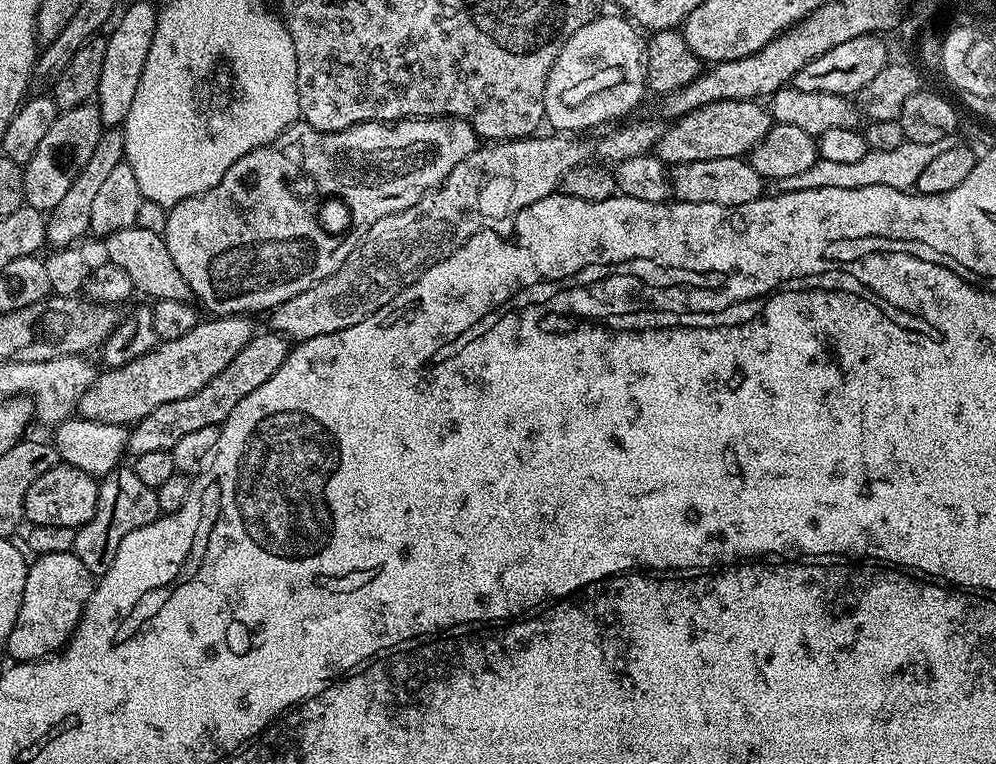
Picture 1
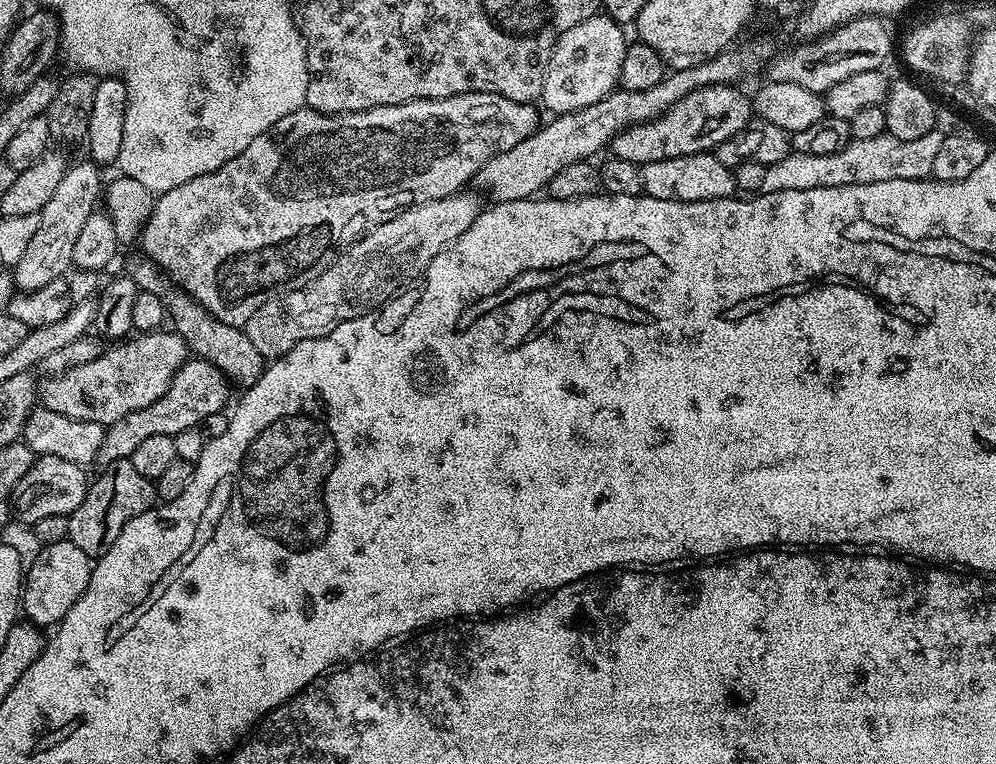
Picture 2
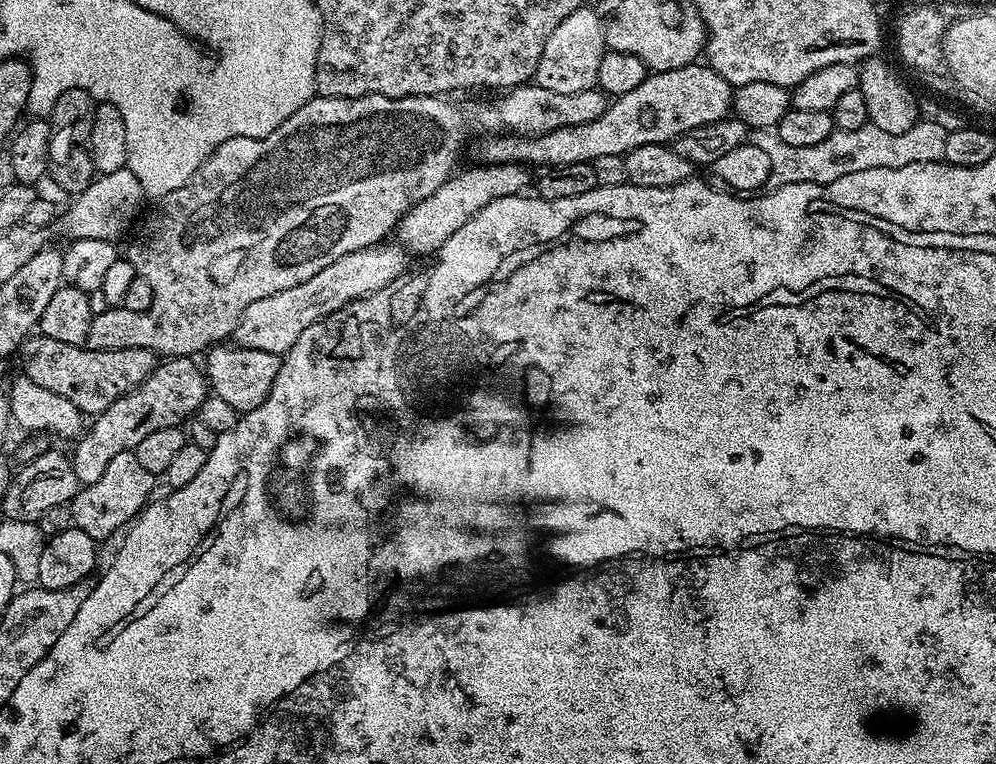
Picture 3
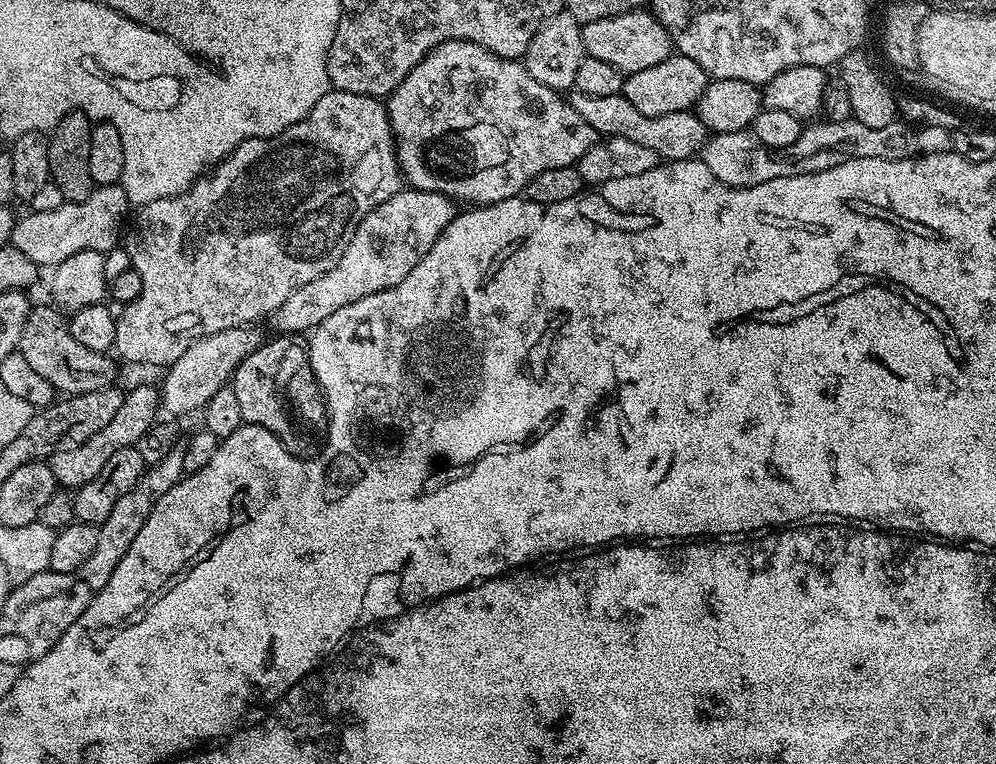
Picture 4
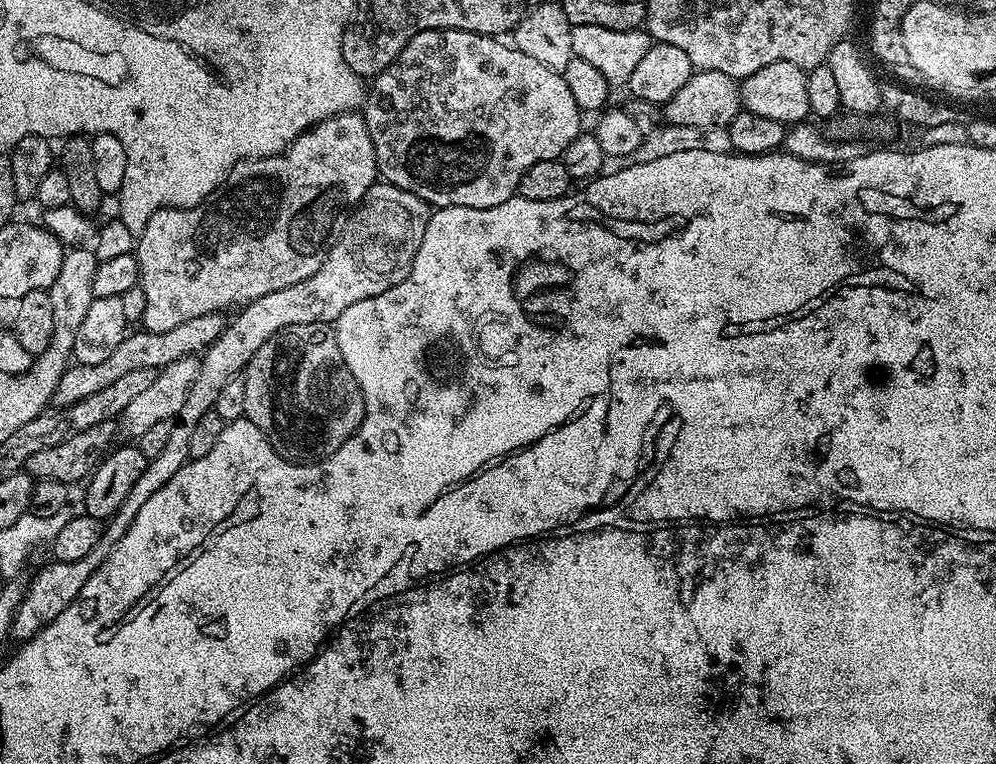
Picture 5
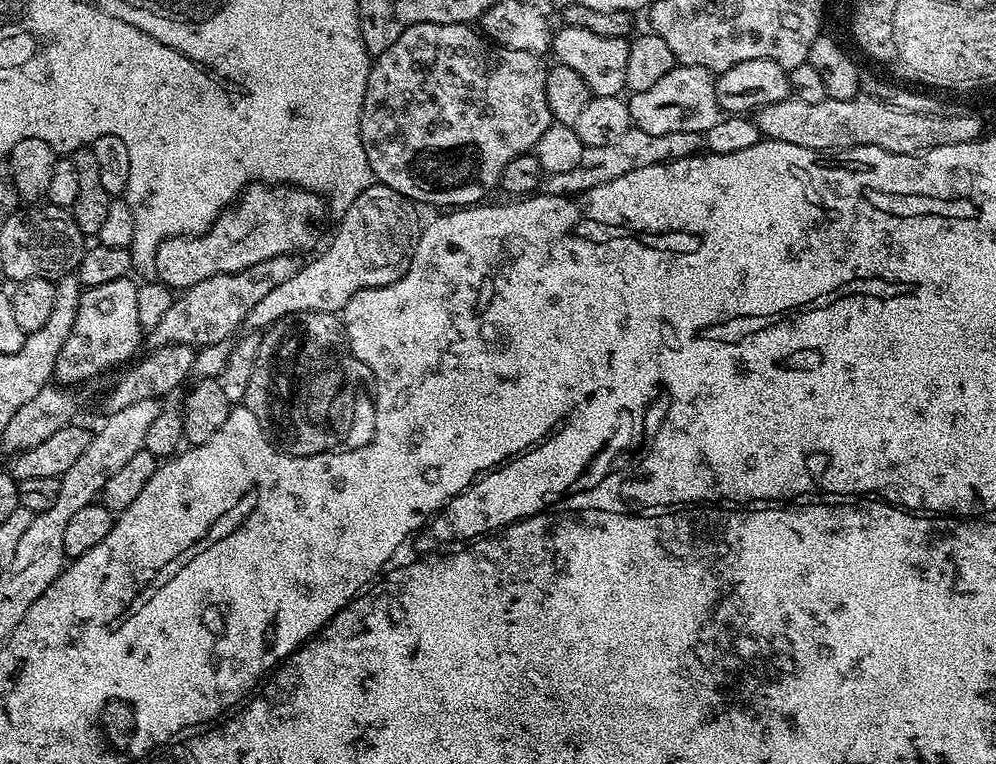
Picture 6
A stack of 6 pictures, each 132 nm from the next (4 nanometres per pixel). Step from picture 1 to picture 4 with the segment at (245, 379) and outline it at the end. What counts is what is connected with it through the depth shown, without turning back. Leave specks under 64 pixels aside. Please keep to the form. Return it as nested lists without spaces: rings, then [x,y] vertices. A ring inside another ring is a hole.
[[[140,384],[137,388],[127,389],[124,392],[122,406],[118,406],[114,418],[110,418],[108,425],[102,426],[98,434],[86,438],[86,442],[58,450],[51,456],[50,463],[57,485],[64,490],[75,490],[86,486],[86,482],[90,482],[90,478],[95,478],[98,470],[106,466],[106,462],[117,450],[126,450],[136,446],[142,434],[146,434],[146,430],[150,430],[150,426],[157,423],[160,411],[160,393],[155,387]]]

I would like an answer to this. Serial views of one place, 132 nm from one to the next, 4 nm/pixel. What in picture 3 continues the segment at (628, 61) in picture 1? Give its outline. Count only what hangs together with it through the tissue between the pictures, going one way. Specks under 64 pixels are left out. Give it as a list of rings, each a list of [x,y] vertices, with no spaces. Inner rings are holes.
[[[581,6],[558,22],[554,34],[546,38],[546,46],[542,46],[542,58],[538,58],[535,83],[546,90],[554,90],[554,94],[578,94],[578,90],[596,87],[598,62],[602,62],[602,54],[606,50],[604,43],[604,20],[594,9]]]

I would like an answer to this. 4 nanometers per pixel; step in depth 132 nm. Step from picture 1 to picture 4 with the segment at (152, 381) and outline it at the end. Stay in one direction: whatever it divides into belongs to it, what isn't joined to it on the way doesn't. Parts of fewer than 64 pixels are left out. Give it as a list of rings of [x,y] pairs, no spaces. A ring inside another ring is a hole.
[[[37,303],[26,318],[26,326],[22,326],[18,349],[22,358],[26,358],[28,365],[37,374],[42,374],[42,378],[46,378],[46,382],[50,382],[50,386],[60,394],[77,396],[113,387],[117,383],[117,361],[108,352],[86,350],[86,346],[82,346],[82,342],[78,342],[74,334],[70,334],[61,309],[48,304]]]

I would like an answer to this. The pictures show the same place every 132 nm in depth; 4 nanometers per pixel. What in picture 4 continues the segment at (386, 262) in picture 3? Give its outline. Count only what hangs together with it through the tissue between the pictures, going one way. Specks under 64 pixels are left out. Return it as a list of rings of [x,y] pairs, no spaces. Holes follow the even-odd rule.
[[[245,326],[218,330],[218,334],[204,336],[189,344],[186,354],[178,358],[178,362],[169,364],[163,373],[164,385],[159,385],[160,407],[163,415],[168,418],[188,416],[191,412],[199,413],[231,381],[237,366],[241,364],[254,350],[258,350],[262,343],[259,327]]]

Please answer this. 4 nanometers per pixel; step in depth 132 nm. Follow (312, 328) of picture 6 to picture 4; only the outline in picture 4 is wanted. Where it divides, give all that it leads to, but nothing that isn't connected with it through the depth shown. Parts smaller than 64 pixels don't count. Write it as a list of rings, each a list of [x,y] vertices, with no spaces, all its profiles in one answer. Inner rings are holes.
[[[280,334],[277,340],[265,339],[254,354],[250,354],[236,368],[230,386],[238,398],[238,407],[242,409],[244,423],[262,426],[270,430],[282,442],[282,446],[293,456],[308,458],[321,447],[326,436],[326,405],[320,385],[312,376],[312,368],[308,364],[308,349],[299,339],[288,334]]]

